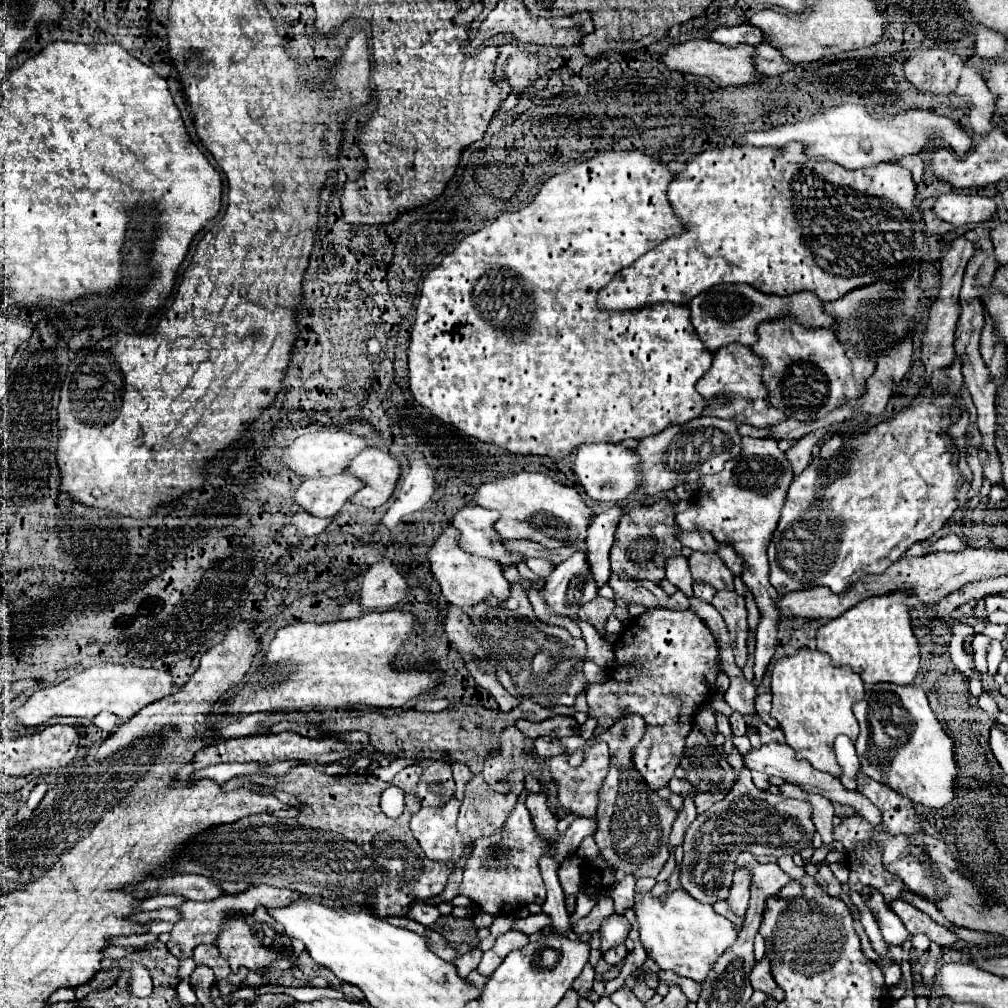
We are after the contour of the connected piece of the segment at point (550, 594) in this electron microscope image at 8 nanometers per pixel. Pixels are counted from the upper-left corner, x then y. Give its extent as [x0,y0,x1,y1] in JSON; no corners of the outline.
[544,550,596,618]

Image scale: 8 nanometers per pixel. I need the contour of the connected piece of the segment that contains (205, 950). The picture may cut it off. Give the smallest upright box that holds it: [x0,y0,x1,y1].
[194,944,230,980]

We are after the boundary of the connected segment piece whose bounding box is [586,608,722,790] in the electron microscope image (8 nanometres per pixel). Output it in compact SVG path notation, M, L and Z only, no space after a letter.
M652 608L638 618L630 618L624 624L624 630L614 646L614 664L610 666L610 680L606 680L604 684L592 684L586 690L590 716L598 718L596 736L602 734L606 728L610 728L616 720L622 720L624 716L638 714L644 718L646 732L642 740L636 744L636 748L632 750L632 762L652 790L660 790L668 786L668 782L674 778L676 766L684 758L686 736L692 730L694 716L698 708L704 702L708 702L716 690L716 678L722 672L718 656L720 654L718 654L716 638L692 610Z

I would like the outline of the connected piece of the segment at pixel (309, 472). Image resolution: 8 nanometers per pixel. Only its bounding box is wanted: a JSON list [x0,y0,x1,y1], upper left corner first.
[282,430,368,476]

